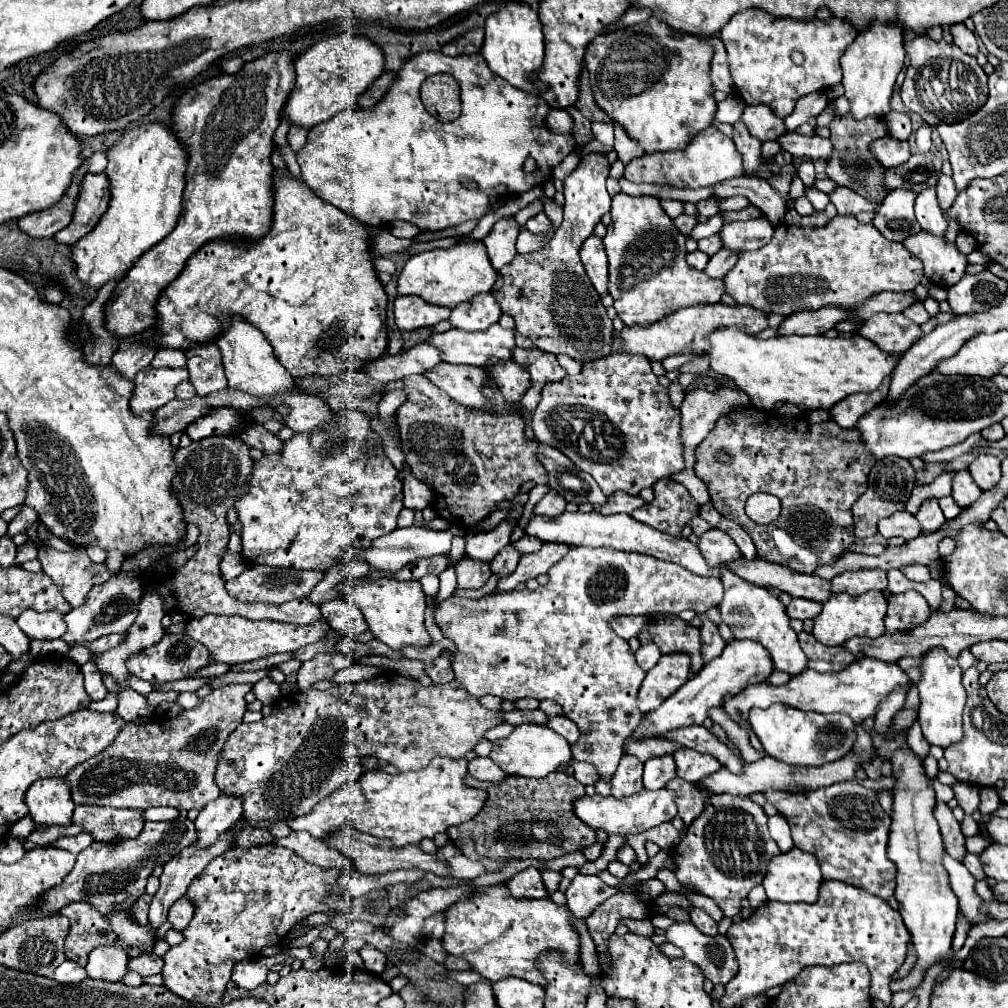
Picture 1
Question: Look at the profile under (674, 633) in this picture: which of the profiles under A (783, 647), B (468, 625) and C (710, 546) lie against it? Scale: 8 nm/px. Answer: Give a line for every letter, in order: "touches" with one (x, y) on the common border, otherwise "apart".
A: apart
B: touches (656, 645)
C: apart

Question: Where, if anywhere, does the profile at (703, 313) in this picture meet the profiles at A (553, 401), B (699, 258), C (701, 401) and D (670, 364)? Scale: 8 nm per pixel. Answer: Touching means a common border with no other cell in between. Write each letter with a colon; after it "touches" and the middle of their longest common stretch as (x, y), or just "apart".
A: touches (633, 353)
B: apart
C: apart
D: touches (679, 354)

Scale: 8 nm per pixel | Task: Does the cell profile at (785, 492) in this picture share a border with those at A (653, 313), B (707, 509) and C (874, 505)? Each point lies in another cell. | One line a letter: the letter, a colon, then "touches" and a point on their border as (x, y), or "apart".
A: apart
B: touches (715, 509)
C: touches (857, 499)

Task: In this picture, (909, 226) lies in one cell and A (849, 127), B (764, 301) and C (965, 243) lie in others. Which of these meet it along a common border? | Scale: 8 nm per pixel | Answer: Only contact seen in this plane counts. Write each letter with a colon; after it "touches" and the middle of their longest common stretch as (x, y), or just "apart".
A: touches (884, 198)
B: touches (883, 235)
C: apart

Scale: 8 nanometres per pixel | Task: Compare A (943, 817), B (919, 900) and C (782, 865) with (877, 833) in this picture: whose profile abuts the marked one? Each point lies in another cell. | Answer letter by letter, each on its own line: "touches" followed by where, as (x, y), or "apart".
A: apart
B: touches (888, 858)
C: touches (814, 857)

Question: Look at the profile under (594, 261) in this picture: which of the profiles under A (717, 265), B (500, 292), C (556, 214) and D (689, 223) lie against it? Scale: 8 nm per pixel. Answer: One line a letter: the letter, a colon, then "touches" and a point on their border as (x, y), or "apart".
A: apart
B: touches (584, 266)
C: apart
D: apart

